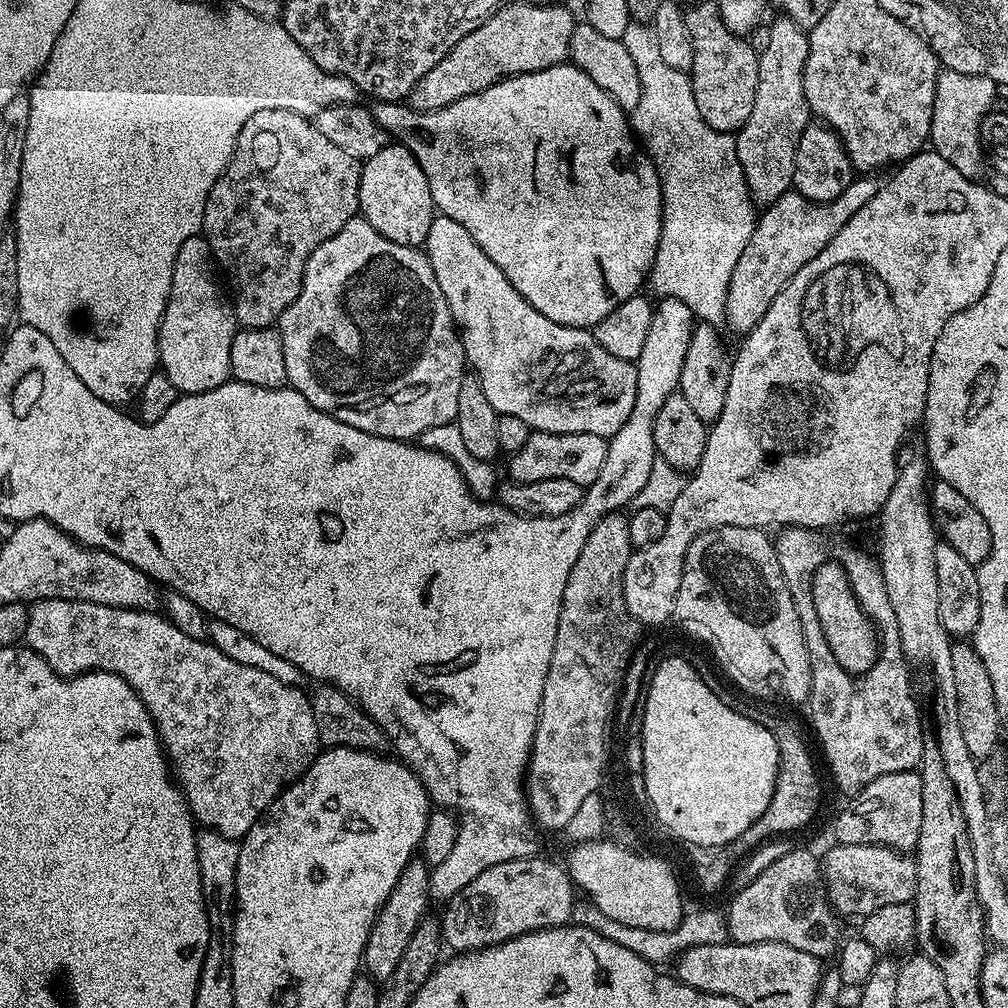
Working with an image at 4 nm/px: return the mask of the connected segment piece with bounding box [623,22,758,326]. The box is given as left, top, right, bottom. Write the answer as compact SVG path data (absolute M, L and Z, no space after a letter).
M631 22L626 27L623 42L630 58L634 58L634 66L638 66L638 78L642 82L640 101L636 108L631 109L630 123L643 147L644 144L648 147L647 159L656 165L664 186L662 234L652 263L650 288L652 284L657 297L673 296L678 298L678 302L686 302L697 321L723 325L730 274L734 274L734 266L738 266L738 258L742 258L742 250L746 250L746 242L750 242L750 234L756 229L758 219L757 205L738 162L736 137L731 132L719 132L702 122L702 114L698 114L698 105L694 103L689 73L666 66L651 26Z

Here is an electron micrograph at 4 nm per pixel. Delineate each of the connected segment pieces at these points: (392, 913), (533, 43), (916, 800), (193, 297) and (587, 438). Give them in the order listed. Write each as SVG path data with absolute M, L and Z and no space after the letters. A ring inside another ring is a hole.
M414 858L406 866L386 902L376 915L376 921L372 924L372 930L368 935L368 941L364 947L362 964L373 980L377 982L391 981L394 970L398 970L398 962L402 962L402 954L406 954L406 946L410 938L414 938L414 930L429 915L428 904L430 897L430 868L423 859Z
M509 2L504 8L493 12L484 23L478 26L462 42L458 42L414 86L414 90L406 97L407 103L415 108L417 112L433 112L442 106L450 106L450 102L458 102L458 98L466 98L470 94L478 94L498 82L508 80L512 76L521 76L527 72L537 72L546 70L550 66L558 66L569 59L568 51L570 50L570 38L575 30L577 21L572 20L572 12L568 8L563 8L560 4L516 4Z
M919 771L895 772L882 774L882 778L874 778L861 792L851 797L848 808L844 808L836 816L836 837L838 844L884 844L905 854L911 853L918 842L918 834L922 830L922 778Z
M200 234L186 238L178 258L174 258L174 278L160 323L159 367L180 394L209 392L227 384L232 376L230 346L237 331L234 305L222 287L207 240Z
M533 430L530 438L526 438L526 446L507 457L508 472L512 475L509 477L518 484L542 482L546 478L570 478L570 482L587 486L598 478L598 470L602 470L602 462L606 462L607 449L607 439L598 434L558 434Z

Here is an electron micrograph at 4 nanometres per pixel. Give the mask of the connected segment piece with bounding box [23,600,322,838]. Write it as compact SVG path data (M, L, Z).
M38 600L27 611L28 625L23 639L27 647L37 652L58 675L70 677L80 676L83 672L113 672L121 676L136 691L138 698L146 706L146 710L152 715L152 720L156 724L156 733L160 736L160 742L164 746L164 754L174 773L175 783L188 799L188 808L192 811L195 823L205 829L217 832L220 836L243 838L255 826L256 821L263 817L269 806L275 802L276 797L292 781L298 779L315 762L322 751L318 726L314 722L312 701L309 693L303 692L303 687L284 684L278 678L274 678L274 674L266 674L266 670L258 670L254 666L236 662L234 658L222 654L222 650L218 650L216 645L208 640L195 640L190 638L190 634L182 634L182 630L178 630L178 626L170 623L168 617L159 611L139 612L129 608L102 606L81 600Z

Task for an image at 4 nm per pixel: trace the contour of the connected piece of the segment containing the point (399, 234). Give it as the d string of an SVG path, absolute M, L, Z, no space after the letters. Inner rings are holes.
M389 142L374 158L363 161L360 170L360 211L382 238L398 242L398 246L420 248L430 234L430 222L437 215L436 203L430 194L430 182L422 174L422 166L399 142Z

